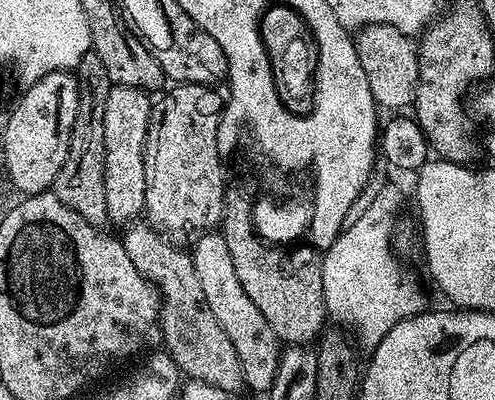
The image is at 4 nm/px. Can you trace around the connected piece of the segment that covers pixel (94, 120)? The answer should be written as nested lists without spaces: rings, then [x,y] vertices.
[[[93,51],[82,56],[76,76],[80,86],[76,123],[72,123],[68,155],[64,159],[64,167],[60,167],[56,175],[52,191],[58,196],[60,203],[80,214],[89,225],[102,227],[108,221],[108,202],[104,199],[104,99],[108,99],[112,83],[108,79],[108,71],[104,71],[104,63],[100,63],[100,55]]]

